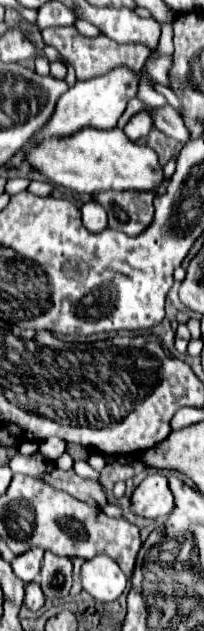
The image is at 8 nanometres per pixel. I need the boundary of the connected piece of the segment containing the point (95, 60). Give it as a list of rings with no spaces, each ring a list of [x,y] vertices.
[[[74,24],[72,26],[44,28],[42,38],[48,46],[54,46],[74,66],[78,80],[88,80],[88,78],[102,76],[102,74],[110,72],[110,68],[116,68],[116,66],[128,66],[132,72],[142,70],[144,62],[150,56],[150,48],[146,48],[144,44],[118,44],[104,34],[96,36],[96,38],[88,38],[88,36],[80,34]]]

